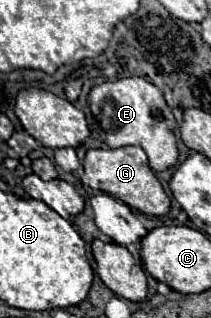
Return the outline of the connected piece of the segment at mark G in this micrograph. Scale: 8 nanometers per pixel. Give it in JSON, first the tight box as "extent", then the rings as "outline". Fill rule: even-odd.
{"extent":[81,147,169,217],"outline":[[[141,147],[89,149],[83,159],[83,168],[84,174],[81,181],[91,189],[109,193],[109,195],[121,199],[123,203],[127,203],[129,207],[145,213],[145,215],[161,217],[169,211],[169,197],[163,191],[155,173],[151,171],[151,167],[147,163],[147,155]]]}

